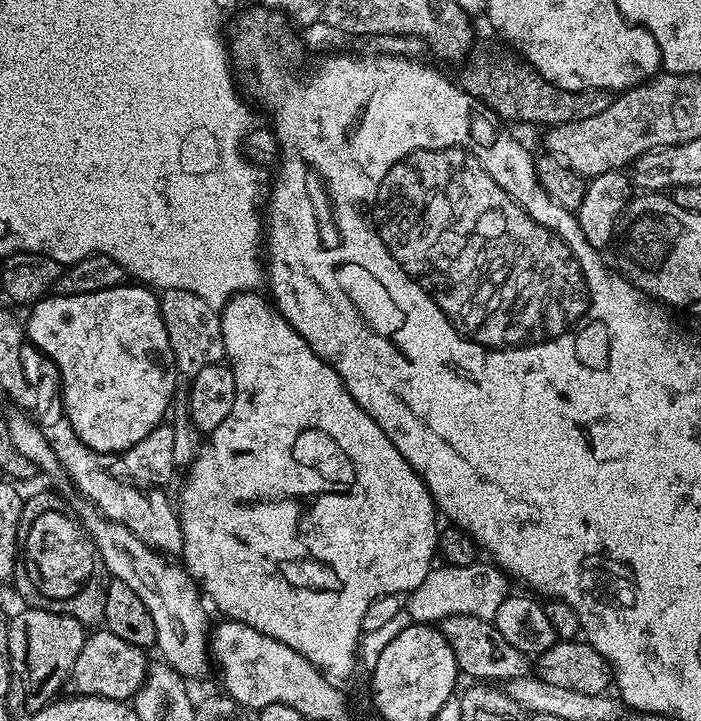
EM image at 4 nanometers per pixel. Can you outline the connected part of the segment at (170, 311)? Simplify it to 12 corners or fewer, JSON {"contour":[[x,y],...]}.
{"contour":[[163,289],[176,370],[221,363],[220,312],[190,290]]}

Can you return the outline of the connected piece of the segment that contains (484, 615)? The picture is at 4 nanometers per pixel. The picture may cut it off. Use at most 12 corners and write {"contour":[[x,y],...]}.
{"contour":[[488,562],[488,604],[472,604],[468,566],[433,567],[407,595],[413,623],[454,615],[493,621],[510,594],[507,575]]}

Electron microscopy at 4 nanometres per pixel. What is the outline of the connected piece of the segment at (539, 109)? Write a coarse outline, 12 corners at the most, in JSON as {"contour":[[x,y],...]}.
{"contour":[[477,43],[458,83],[501,121],[573,124],[605,88],[562,90],[519,52]]}

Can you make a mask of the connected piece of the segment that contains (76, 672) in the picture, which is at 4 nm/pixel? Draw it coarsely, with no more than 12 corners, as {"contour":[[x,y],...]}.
{"contour":[[107,630],[85,635],[76,696],[131,701],[149,653]]}

